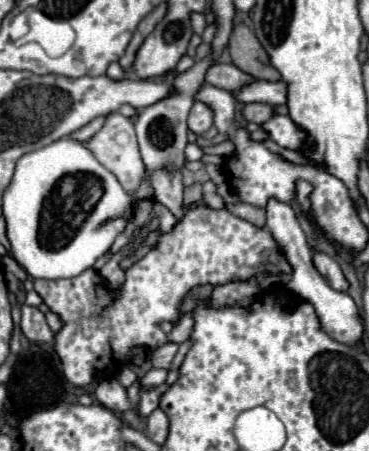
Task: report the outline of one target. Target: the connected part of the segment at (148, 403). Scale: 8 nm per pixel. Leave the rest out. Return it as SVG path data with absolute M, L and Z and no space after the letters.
M165 384L159 388L141 388L141 402L137 406L137 412L147 418L159 406L159 396L163 392L165 392Z

